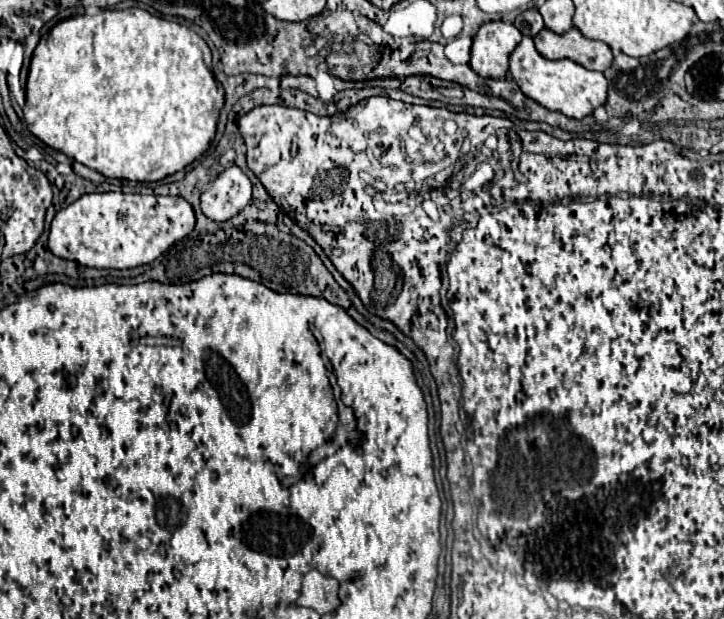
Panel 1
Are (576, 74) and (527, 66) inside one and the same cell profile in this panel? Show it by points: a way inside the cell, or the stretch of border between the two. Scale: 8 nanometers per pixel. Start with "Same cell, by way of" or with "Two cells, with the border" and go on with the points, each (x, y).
Same cell, by way of (538, 69)

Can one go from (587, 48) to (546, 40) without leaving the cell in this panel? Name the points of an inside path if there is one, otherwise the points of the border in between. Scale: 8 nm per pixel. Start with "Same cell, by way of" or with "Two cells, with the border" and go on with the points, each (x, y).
Same cell, by way of (567, 44)

